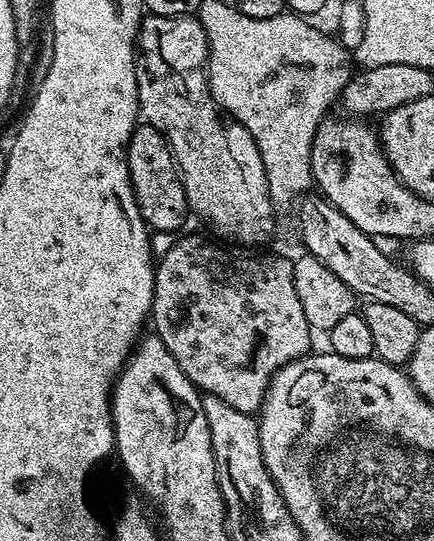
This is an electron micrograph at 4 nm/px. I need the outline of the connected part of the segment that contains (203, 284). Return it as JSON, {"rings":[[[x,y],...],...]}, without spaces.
{"rings":[[[183,237],[180,241],[178,238],[171,248],[158,258],[155,267],[155,294],[151,304],[150,320],[153,325],[155,321],[154,336],[159,337],[161,343],[165,343],[165,347],[169,347],[169,355],[173,355],[173,359],[177,359],[177,367],[181,367],[181,371],[185,371],[185,375],[195,384],[196,389],[217,399],[225,399],[225,403],[229,403],[229,407],[237,407],[237,411],[255,415],[263,408],[263,400],[267,398],[267,388],[271,386],[271,379],[277,370],[283,365],[288,365],[290,361],[298,361],[308,356],[309,350],[312,348],[310,345],[313,330],[305,319],[305,311],[301,311],[301,299],[297,296],[297,287],[293,283],[295,263],[290,256],[287,258],[282,257],[279,253],[259,251],[256,252],[259,254],[254,257],[251,254],[254,252],[235,251],[239,253],[230,253],[229,250],[222,249],[222,247],[227,247],[219,245],[210,245],[203,237]]]}

